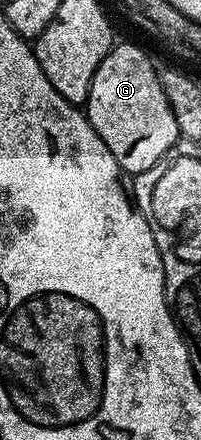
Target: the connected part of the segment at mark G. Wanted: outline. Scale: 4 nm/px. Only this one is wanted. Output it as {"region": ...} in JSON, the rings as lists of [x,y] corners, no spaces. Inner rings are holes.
{"region":[[[121,42],[111,46],[104,60],[100,60],[92,76],[84,113],[108,152],[112,152],[119,170],[137,176],[163,158],[168,148],[180,140],[180,135],[176,116],[172,116],[172,108],[164,96],[159,71],[154,71],[149,56],[140,47]]]}

